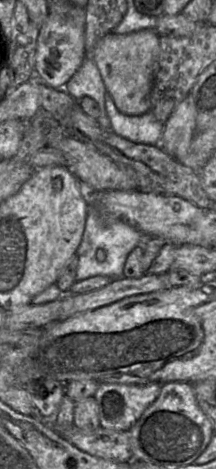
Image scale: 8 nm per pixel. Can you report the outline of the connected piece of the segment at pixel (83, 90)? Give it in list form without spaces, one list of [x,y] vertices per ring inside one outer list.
[[[91,57],[84,61],[64,86],[65,91],[76,101],[85,96],[91,97],[101,111],[105,109],[106,88],[97,65]]]

